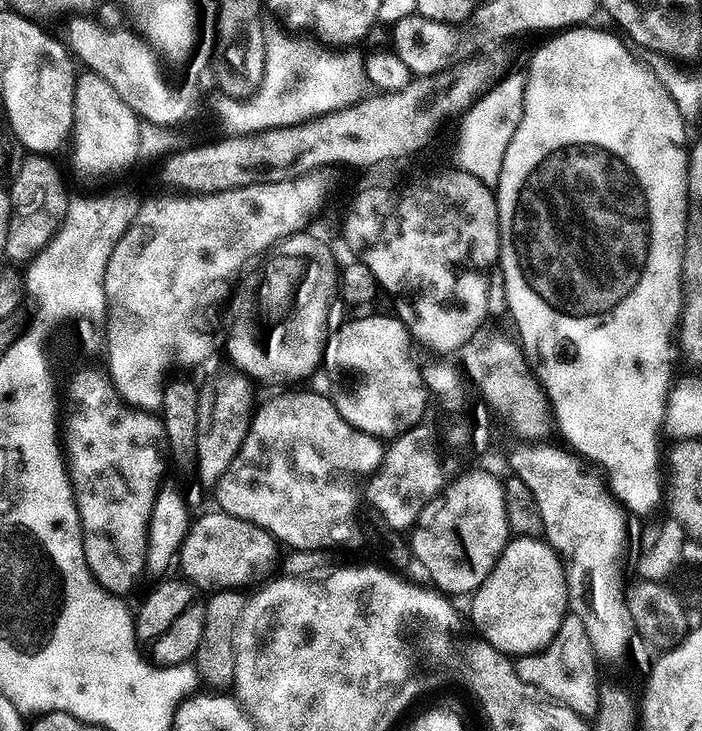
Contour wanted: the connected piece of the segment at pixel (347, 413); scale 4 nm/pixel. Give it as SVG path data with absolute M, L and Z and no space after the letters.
M360 314L357 320L348 320L336 333L327 337L324 345L324 354L322 357L322 368L328 372L337 372L340 376L353 376L356 380L336 380L332 384L330 389L330 395L332 401L336 404L338 414L342 414L342 418L346 418L346 422L350 422L358 430L362 430L366 434L371 436L379 436L381 438L395 438L401 436L406 430L410 430L418 423L421 423L425 419L424 411L428 408L428 400L430 401L430 393L428 391L428 385L424 383L424 375L421 369L416 369L416 364L412 361L412 347L414 347L414 341L411 336L408 335L408 327L403 324L394 314L388 314L388 316L364 316L368 314Z

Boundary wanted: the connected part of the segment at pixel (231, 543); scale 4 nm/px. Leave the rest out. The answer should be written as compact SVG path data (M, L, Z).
M213 510L213 512L206 513L205 516L198 517L197 520L195 517L189 523L188 533L178 553L179 575L189 584L194 584L201 590L238 590L244 586L242 584L247 580L271 570L272 563L275 565L278 560L276 548L278 549L277 540L266 530L262 530L242 518L234 518L225 512Z

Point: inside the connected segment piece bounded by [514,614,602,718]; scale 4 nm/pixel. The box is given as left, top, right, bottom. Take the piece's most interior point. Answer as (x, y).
(565, 670)

